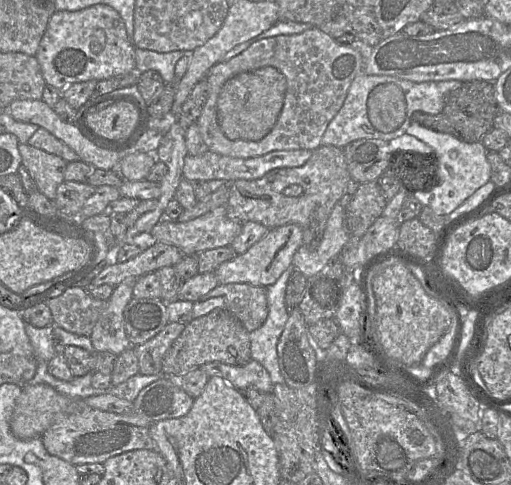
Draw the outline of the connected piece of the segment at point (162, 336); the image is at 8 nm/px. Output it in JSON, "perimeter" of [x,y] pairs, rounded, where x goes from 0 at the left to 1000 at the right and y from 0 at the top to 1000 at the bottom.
{"perimeter":[[[331,664],[299,697],[284,707],[260,713],[272,746],[272,769],[278,773],[317,771],[317,746],[323,728],[342,699],[360,680],[362,668]]]}

